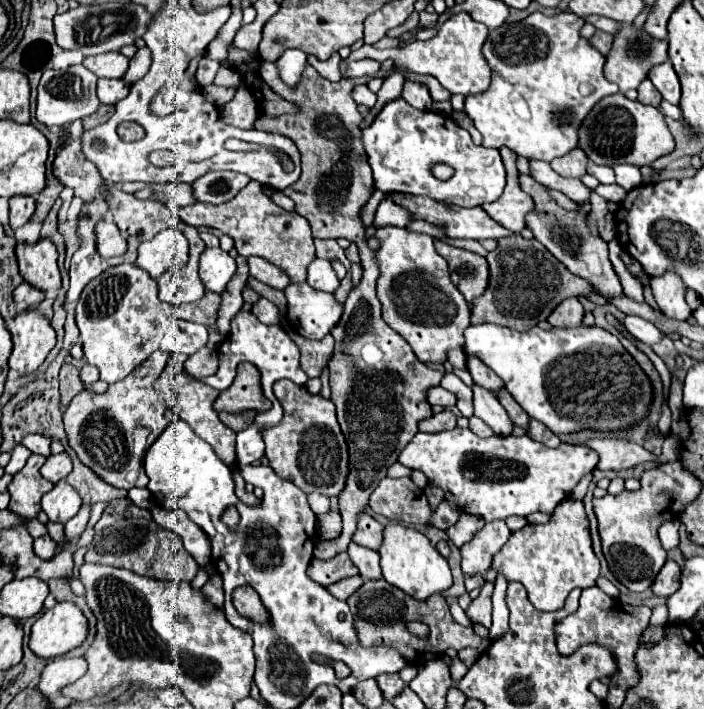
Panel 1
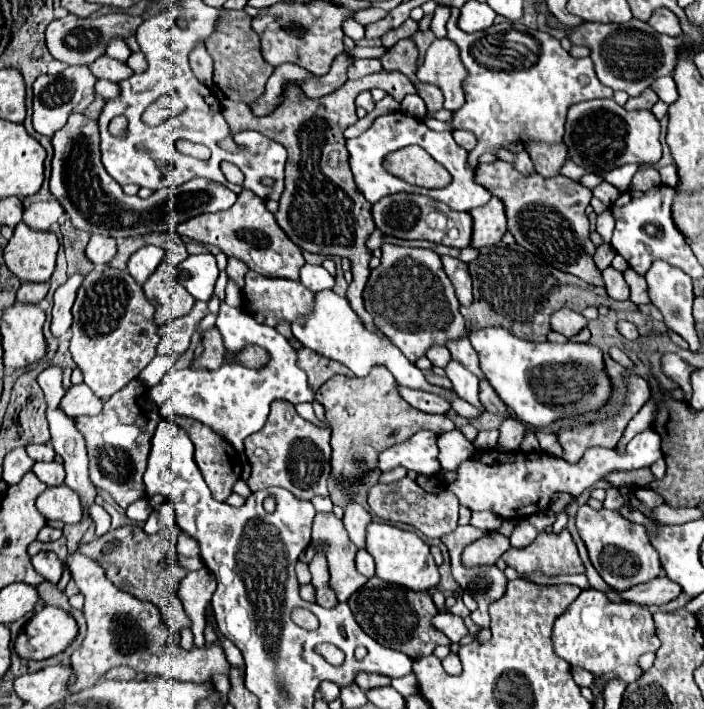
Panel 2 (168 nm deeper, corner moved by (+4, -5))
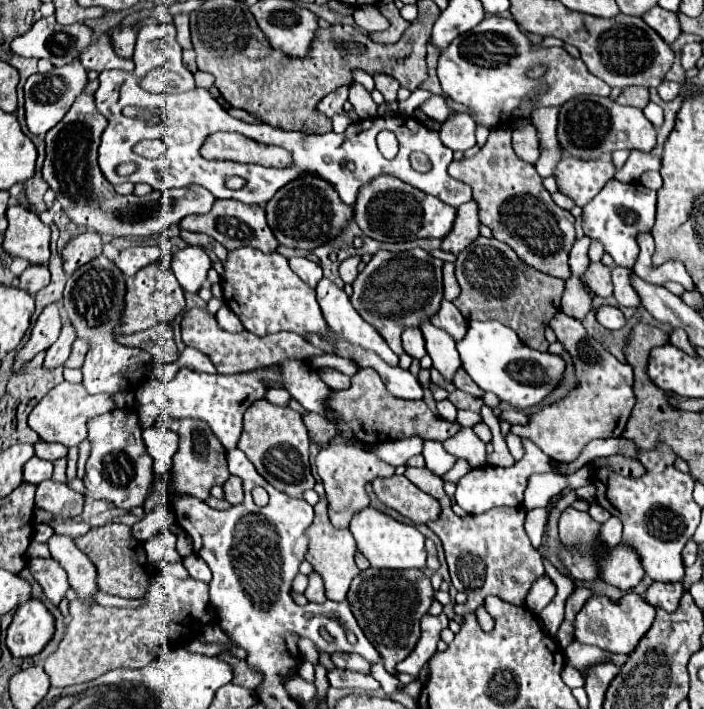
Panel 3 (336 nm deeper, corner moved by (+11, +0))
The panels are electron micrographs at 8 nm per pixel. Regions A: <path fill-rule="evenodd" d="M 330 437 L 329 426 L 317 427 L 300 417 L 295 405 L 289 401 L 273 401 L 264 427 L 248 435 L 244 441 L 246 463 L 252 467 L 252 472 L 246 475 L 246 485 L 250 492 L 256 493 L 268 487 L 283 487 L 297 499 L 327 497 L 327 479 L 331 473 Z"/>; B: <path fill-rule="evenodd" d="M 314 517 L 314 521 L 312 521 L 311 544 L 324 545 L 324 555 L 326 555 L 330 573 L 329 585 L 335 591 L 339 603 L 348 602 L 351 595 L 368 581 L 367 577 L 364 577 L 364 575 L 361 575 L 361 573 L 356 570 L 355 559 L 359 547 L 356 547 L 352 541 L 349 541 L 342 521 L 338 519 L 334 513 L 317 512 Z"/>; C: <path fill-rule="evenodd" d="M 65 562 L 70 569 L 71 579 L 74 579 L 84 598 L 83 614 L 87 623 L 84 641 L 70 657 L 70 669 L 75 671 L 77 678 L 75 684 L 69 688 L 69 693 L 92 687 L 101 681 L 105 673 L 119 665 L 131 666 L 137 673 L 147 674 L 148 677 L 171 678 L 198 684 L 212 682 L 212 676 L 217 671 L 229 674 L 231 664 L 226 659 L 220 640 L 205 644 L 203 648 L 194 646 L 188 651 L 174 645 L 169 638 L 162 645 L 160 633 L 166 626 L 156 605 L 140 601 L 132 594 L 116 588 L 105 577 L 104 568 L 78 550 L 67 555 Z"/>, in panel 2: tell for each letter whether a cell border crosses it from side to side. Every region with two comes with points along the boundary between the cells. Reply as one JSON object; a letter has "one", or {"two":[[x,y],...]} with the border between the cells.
{"A":"one","B":"one","C":"one"}

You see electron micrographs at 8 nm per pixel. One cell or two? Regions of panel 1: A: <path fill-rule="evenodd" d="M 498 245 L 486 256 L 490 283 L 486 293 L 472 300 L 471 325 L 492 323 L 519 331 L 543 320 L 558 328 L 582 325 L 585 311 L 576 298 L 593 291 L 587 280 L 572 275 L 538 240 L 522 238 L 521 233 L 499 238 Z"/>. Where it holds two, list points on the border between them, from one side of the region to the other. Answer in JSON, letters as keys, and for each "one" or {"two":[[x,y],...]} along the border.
{"A":{"two":[[576,297],[566,297],[547,316],[547,319]]}}

